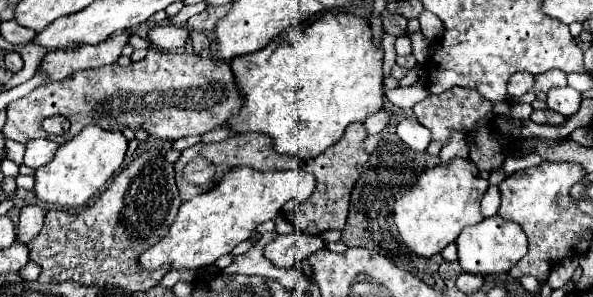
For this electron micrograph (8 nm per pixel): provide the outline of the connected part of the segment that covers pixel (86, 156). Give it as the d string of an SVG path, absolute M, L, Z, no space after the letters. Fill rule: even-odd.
M87 125L71 141L59 145L53 159L35 171L35 195L39 201L57 203L67 207L85 205L123 165L127 153L127 139L121 131L101 129L99 125Z

